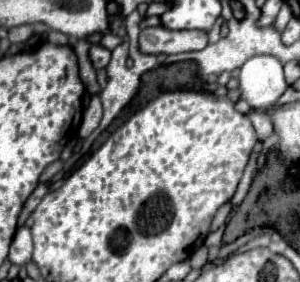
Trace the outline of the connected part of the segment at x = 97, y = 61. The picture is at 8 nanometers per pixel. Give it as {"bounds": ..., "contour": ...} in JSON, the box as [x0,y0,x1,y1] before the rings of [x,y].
{"bounds":[90,45,110,69],"contour":[[[92,45],[90,59],[92,59],[92,65],[96,69],[106,69],[108,63],[110,63],[110,51],[104,49],[104,47],[100,47],[100,45]]]}

